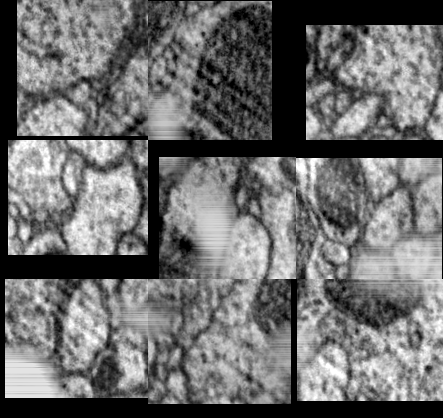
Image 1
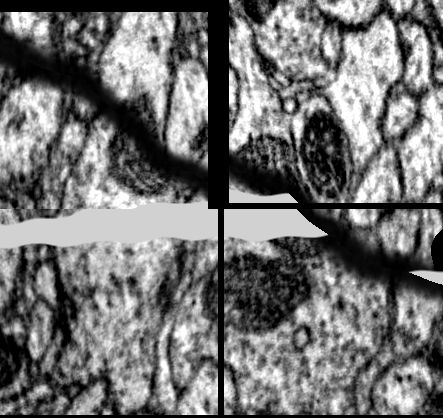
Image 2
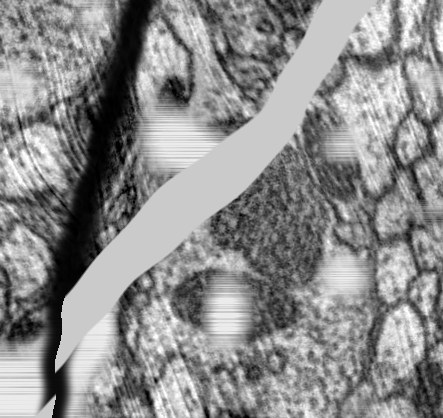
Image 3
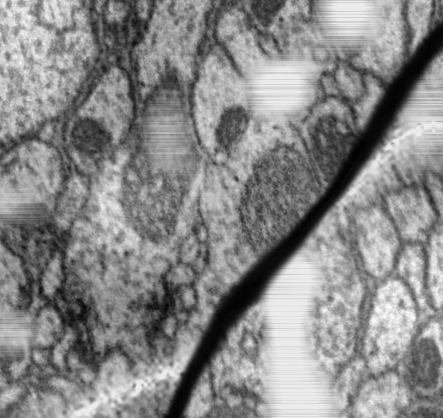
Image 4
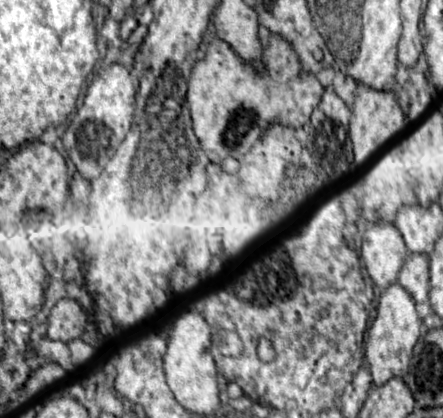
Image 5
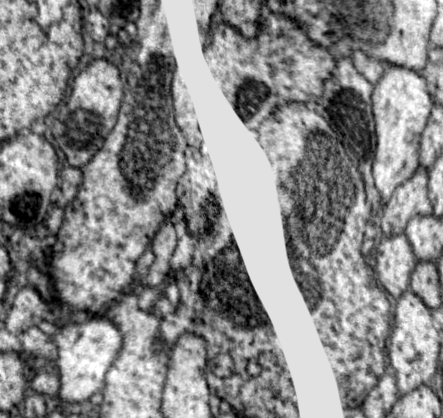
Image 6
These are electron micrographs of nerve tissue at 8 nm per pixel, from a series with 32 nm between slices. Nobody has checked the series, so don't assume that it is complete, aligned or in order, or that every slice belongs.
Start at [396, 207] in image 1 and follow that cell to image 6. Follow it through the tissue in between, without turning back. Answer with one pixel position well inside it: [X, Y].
[410, 199]

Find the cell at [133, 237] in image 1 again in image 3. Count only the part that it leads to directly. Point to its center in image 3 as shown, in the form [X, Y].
[413, 136]

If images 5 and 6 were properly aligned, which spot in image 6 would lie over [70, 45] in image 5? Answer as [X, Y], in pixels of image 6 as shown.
[57, 39]

